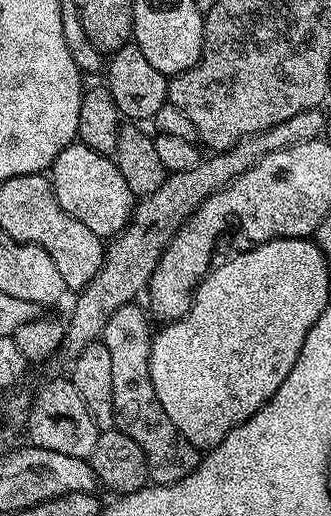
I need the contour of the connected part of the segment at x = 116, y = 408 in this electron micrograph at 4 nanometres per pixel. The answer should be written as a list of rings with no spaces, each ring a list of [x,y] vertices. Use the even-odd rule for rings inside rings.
[[[136,301],[123,304],[107,320],[107,328],[103,328],[100,341],[107,344],[107,353],[111,356],[111,400],[113,401],[113,424],[116,430],[131,436],[139,448],[143,448],[143,456],[147,460],[149,480],[152,485],[166,486],[183,480],[200,464],[202,455],[197,447],[191,445],[184,436],[167,420],[167,412],[163,412],[163,404],[155,396],[155,388],[151,384],[149,371],[149,345],[153,342],[153,334],[149,330],[150,315],[144,305],[137,306]]]

